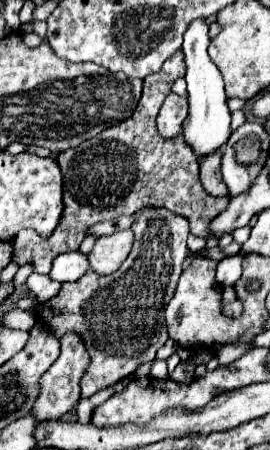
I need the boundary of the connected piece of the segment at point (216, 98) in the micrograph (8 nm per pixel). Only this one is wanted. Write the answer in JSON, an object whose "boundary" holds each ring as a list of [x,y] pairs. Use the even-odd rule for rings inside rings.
{"boundary":[[[204,18],[194,20],[186,34],[184,34],[184,56],[186,56],[186,64],[188,64],[188,72],[186,72],[186,82],[188,82],[188,118],[182,124],[182,138],[186,142],[186,146],[190,146],[190,150],[196,154],[198,162],[210,154],[214,154],[216,150],[220,150],[230,134],[230,110],[226,106],[226,92],[224,92],[224,82],[222,82],[222,74],[216,68],[216,64],[210,60],[206,48],[208,48],[210,40],[208,40],[208,24]]]}

